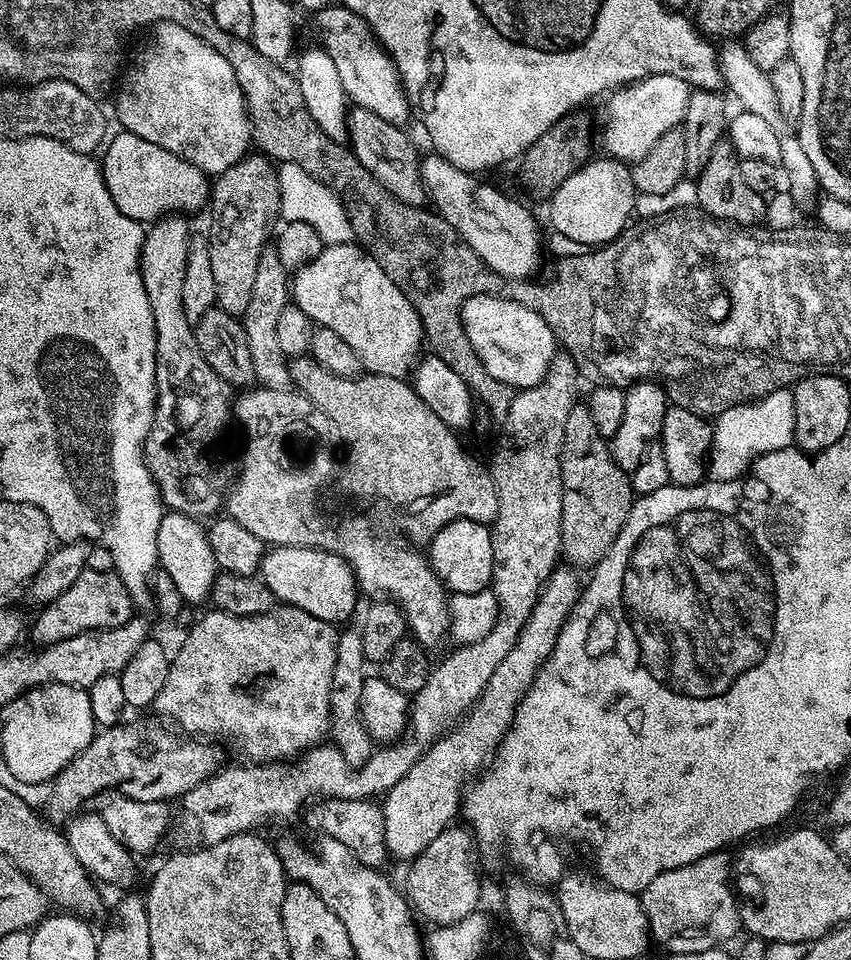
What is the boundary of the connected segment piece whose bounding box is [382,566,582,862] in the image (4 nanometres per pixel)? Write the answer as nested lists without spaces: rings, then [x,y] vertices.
[[[557,566],[549,574],[540,597],[536,599],[530,618],[522,626],[514,642],[514,650],[502,658],[498,670],[490,674],[490,682],[482,690],[480,699],[468,709],[466,715],[440,739],[425,748],[424,753],[410,766],[406,778],[397,782],[382,797],[384,809],[384,841],[389,857],[394,861],[415,860],[442,830],[457,819],[462,808],[466,785],[491,761],[502,738],[508,733],[517,706],[530,690],[538,670],[551,656],[558,634],[580,599],[581,573],[572,566]]]

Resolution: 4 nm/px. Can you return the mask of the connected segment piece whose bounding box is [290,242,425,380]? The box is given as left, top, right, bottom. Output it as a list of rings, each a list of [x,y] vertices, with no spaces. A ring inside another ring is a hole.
[[[355,242],[324,246],[313,261],[302,266],[291,277],[290,296],[313,325],[321,324],[334,330],[338,338],[342,338],[353,348],[354,354],[358,354],[358,358],[364,363],[365,373],[403,380],[421,359],[425,343],[418,312],[414,310],[410,298],[406,298],[406,294],[402,294],[402,290],[398,290],[398,286],[390,282],[386,270],[382,270],[382,266],[378,266],[378,262],[374,262],[374,258]]]

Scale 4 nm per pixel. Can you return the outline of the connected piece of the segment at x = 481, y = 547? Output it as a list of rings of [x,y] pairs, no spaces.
[[[455,520],[442,526],[431,544],[427,545],[426,555],[434,574],[452,594],[474,594],[483,592],[492,583],[494,570],[494,546],[489,525],[473,520]]]

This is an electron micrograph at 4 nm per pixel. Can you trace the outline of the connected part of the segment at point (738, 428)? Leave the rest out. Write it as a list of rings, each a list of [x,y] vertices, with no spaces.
[[[789,389],[774,390],[761,400],[730,406],[721,416],[715,417],[707,475],[713,480],[739,481],[759,456],[793,447],[793,434],[794,398]]]

